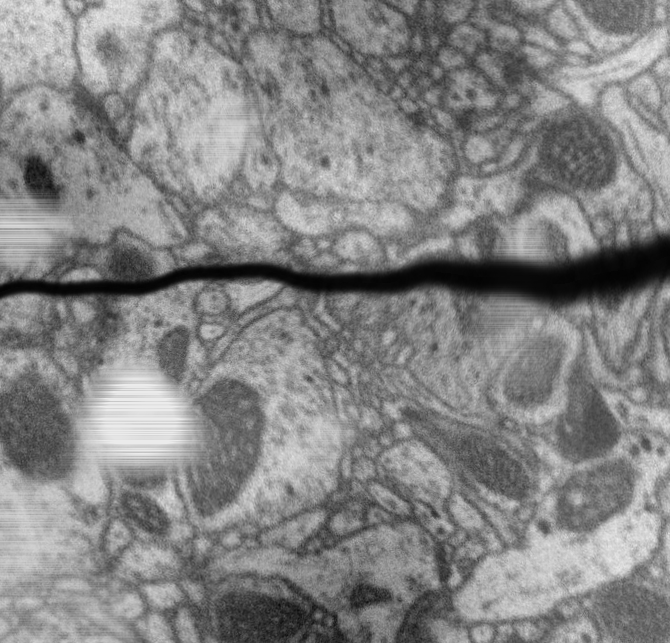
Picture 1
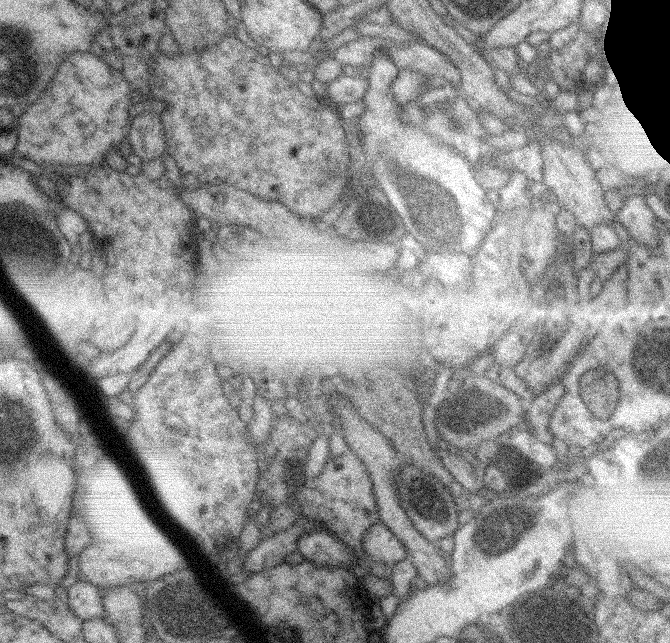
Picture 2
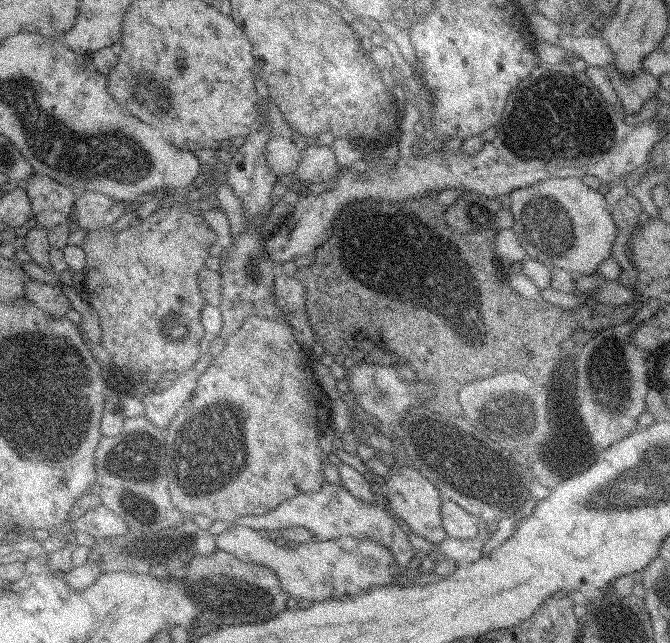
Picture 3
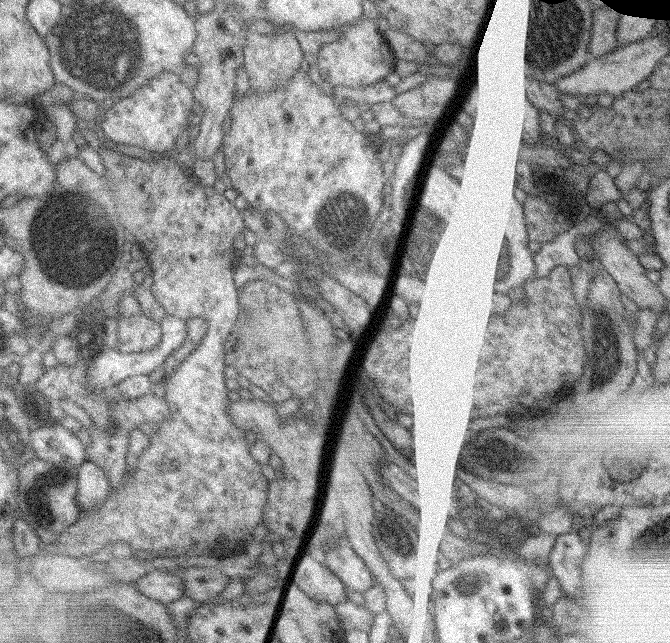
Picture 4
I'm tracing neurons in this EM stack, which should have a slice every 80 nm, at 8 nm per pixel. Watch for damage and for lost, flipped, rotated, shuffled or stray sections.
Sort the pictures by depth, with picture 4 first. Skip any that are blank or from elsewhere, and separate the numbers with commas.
4, 2, 1, 3

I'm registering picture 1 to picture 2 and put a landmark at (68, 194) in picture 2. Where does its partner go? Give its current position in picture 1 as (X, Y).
(183, 217)

